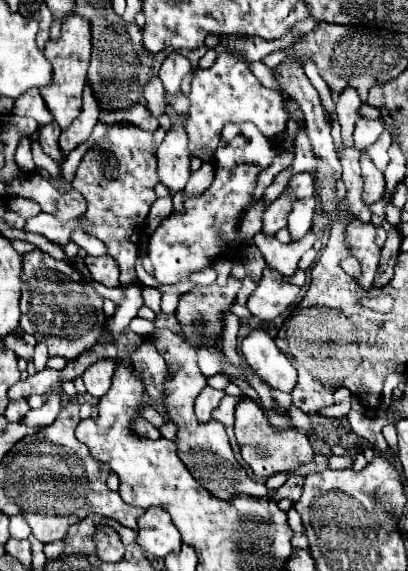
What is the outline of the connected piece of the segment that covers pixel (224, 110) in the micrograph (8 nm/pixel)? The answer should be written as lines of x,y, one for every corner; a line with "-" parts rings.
220,54
212,68
198,70
188,98
190,116
186,122
186,134
190,142
190,156
206,156
208,162
214,162
214,152
222,128
228,122
252,122
268,140
274,140
274,144
278,142
288,122
284,96
278,90
264,88
258,78
248,70
248,66
236,60
232,54

